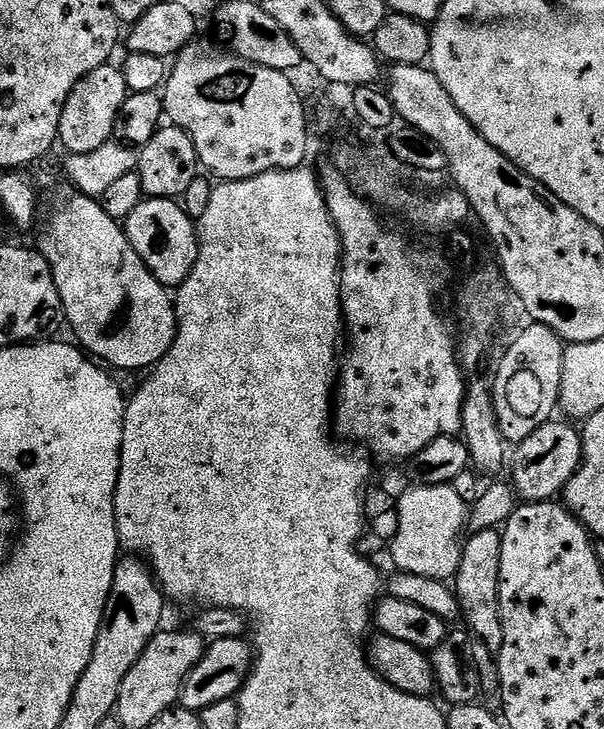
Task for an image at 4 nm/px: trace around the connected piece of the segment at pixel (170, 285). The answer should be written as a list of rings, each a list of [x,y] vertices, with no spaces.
[[[146,198],[122,224],[130,246],[134,246],[138,258],[142,258],[154,278],[158,278],[158,282],[169,290],[179,289],[180,285],[186,282],[198,262],[200,253],[197,225],[193,217],[191,220],[176,204],[179,203],[175,199]]]

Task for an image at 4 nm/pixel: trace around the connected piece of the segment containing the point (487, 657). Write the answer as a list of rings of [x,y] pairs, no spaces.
[[[488,529],[477,532],[470,538],[463,545],[461,563],[454,577],[454,591],[460,603],[463,627],[472,641],[472,657],[483,691],[495,693],[500,687],[498,662],[504,641],[500,617],[501,533],[497,529]]]

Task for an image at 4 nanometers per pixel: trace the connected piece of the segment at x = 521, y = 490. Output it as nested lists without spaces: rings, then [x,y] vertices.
[[[571,423],[543,424],[530,438],[515,445],[514,455],[510,460],[510,483],[516,490],[516,495],[524,502],[552,502],[563,493],[564,487],[574,478],[584,459],[584,442],[579,431],[576,432]]]

